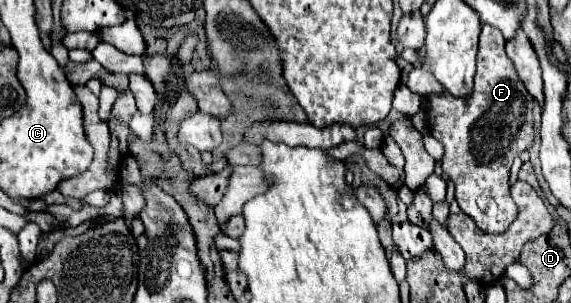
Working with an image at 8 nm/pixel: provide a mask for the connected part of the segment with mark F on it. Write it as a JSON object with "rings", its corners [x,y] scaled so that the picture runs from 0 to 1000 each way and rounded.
{"rings":[[[860,83],[842,96],[828,307],[811,327],[790,307],[748,320],[751,439],[779,492],[772,551],[797,604],[797,657],[807,696],[849,769],[881,769],[905,716],[905,683],[891,650],[891,578],[898,525],[933,479],[933,353],[937,327],[909,261],[898,201],[884,182],[884,129]]]}

